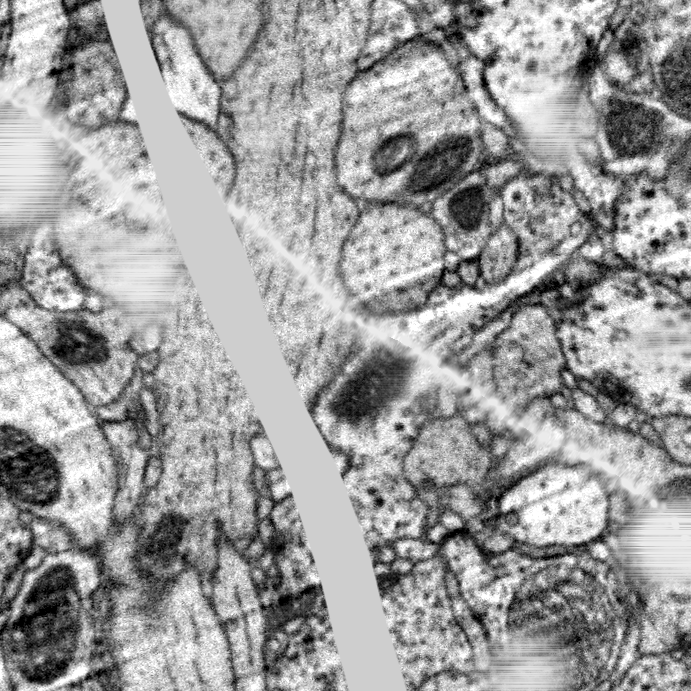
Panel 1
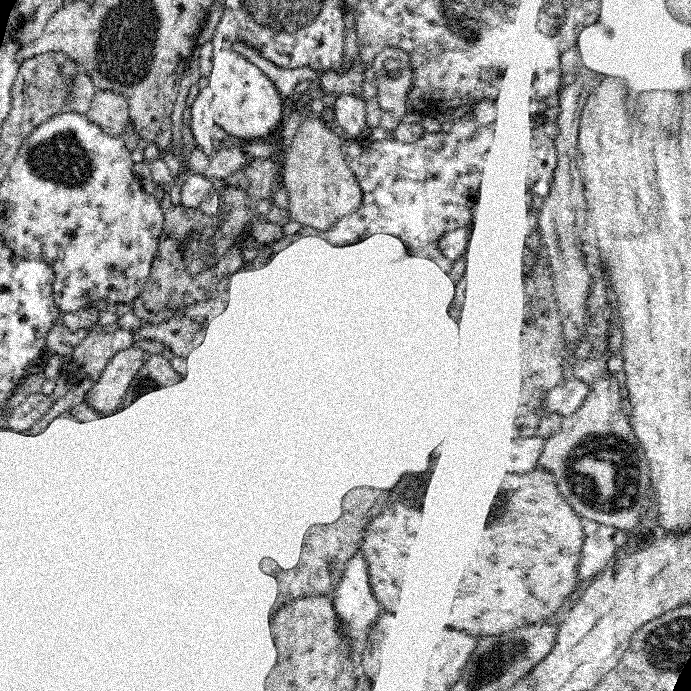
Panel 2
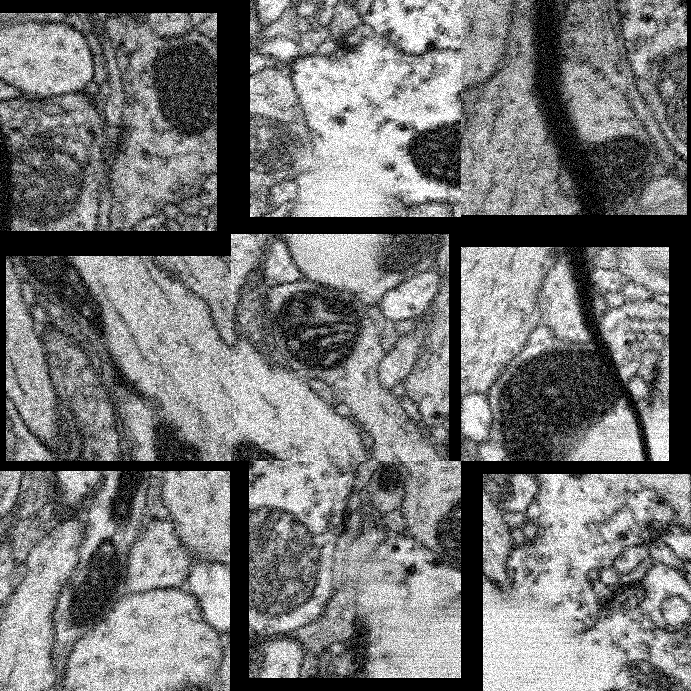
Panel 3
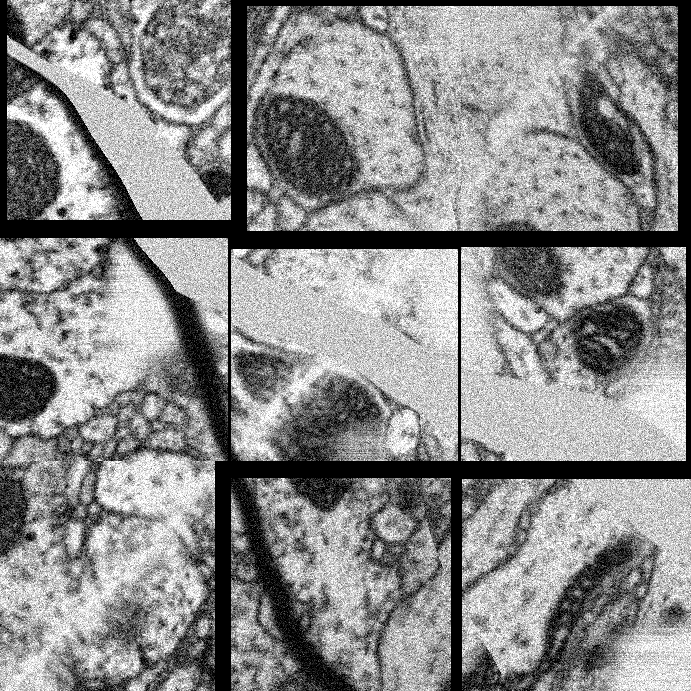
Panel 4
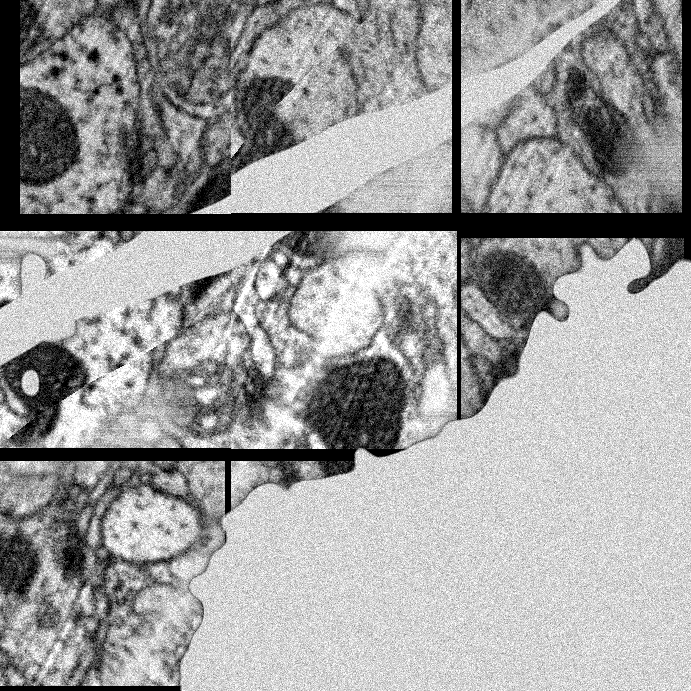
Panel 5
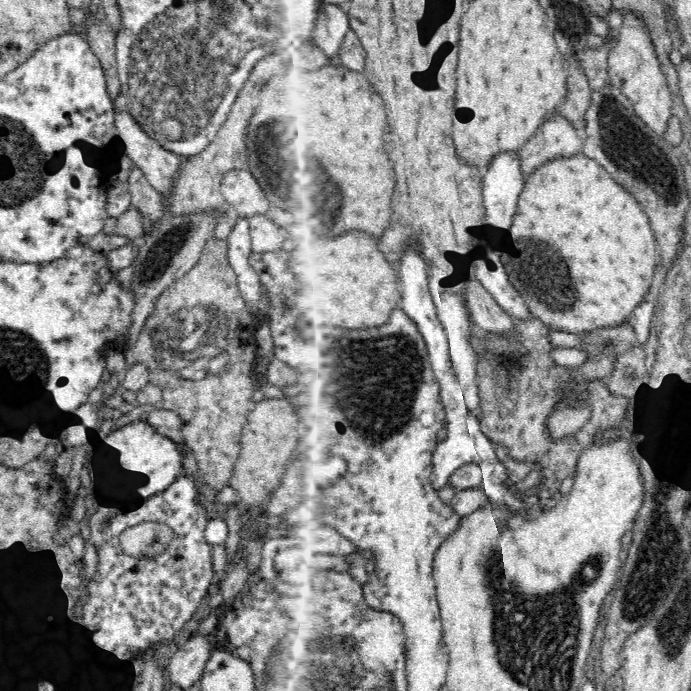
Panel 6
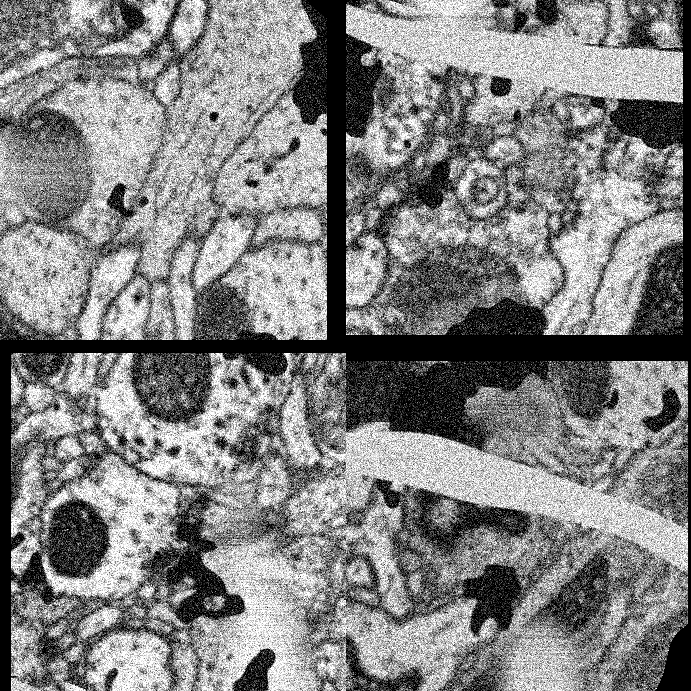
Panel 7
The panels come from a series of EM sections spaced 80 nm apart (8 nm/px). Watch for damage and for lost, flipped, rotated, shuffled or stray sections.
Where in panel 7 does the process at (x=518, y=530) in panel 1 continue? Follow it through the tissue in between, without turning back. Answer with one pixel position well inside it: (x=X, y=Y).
(x=128, y=666)

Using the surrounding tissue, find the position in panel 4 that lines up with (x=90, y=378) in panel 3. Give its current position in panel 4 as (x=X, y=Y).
(x=578, y=664)

